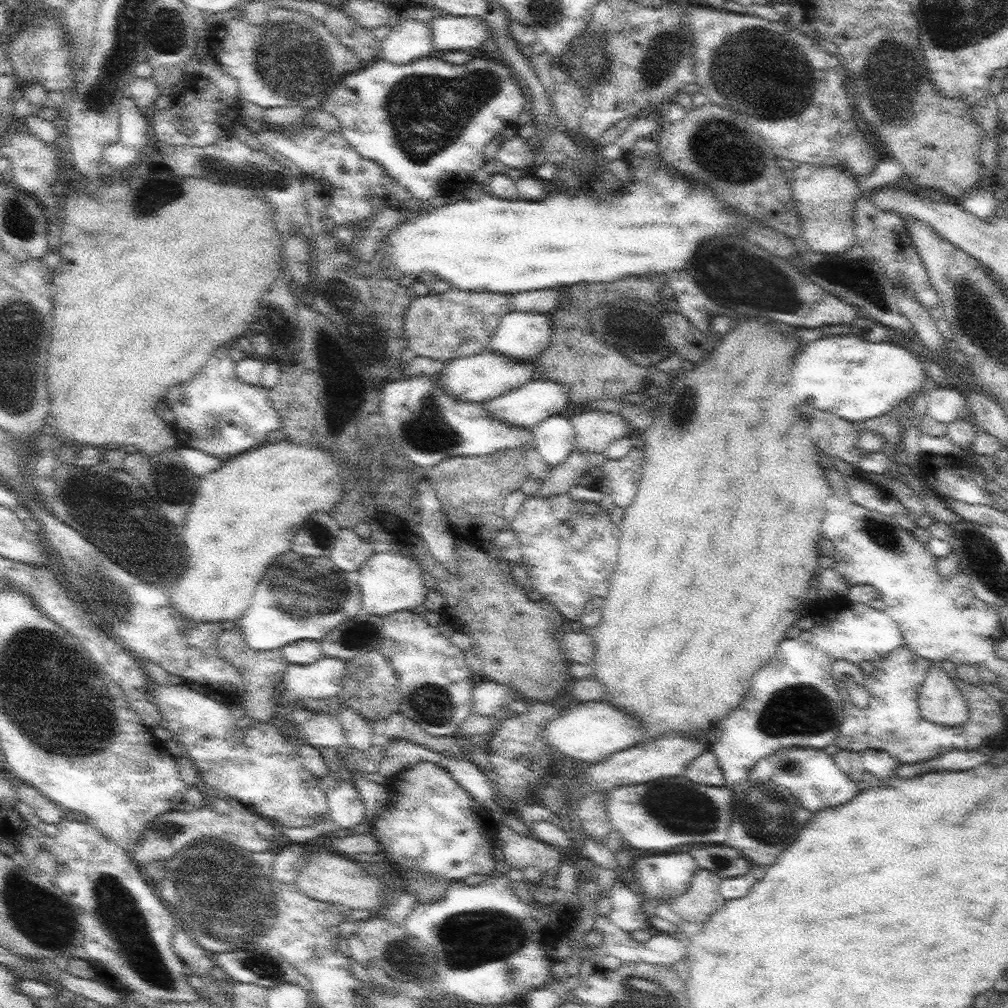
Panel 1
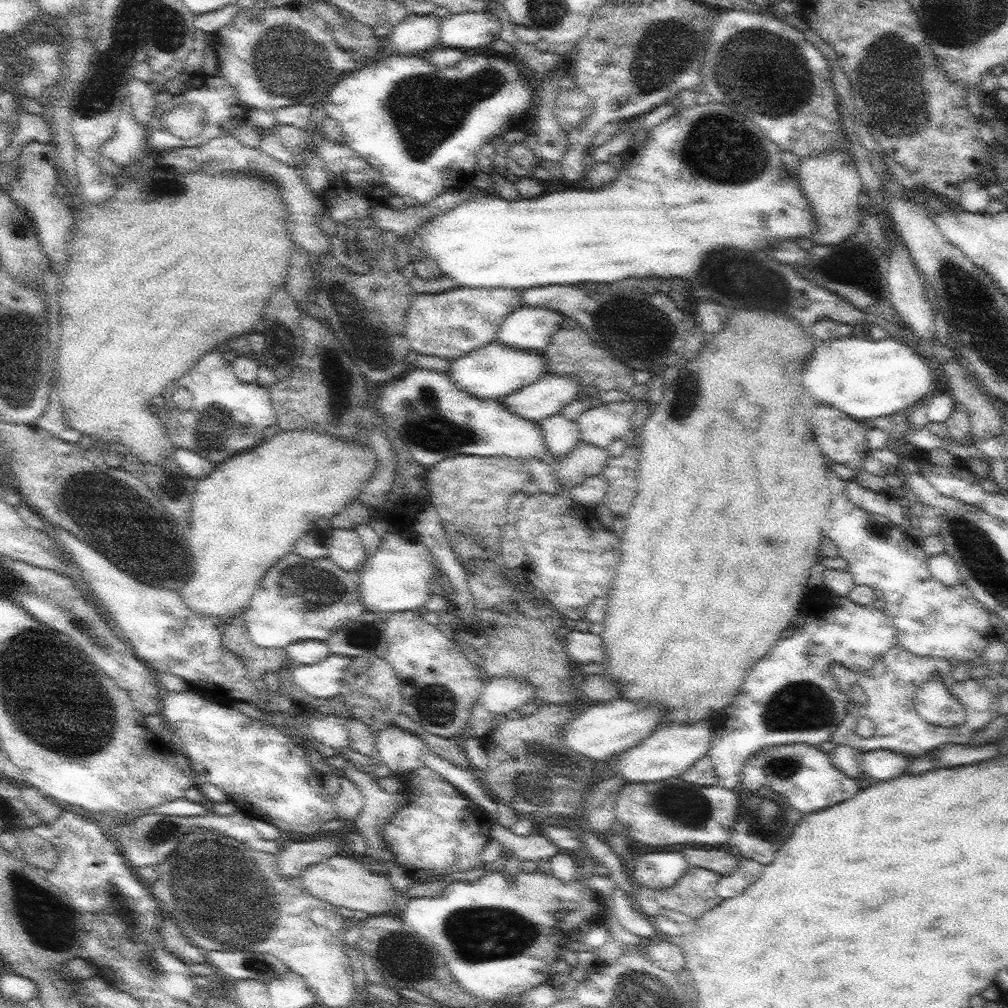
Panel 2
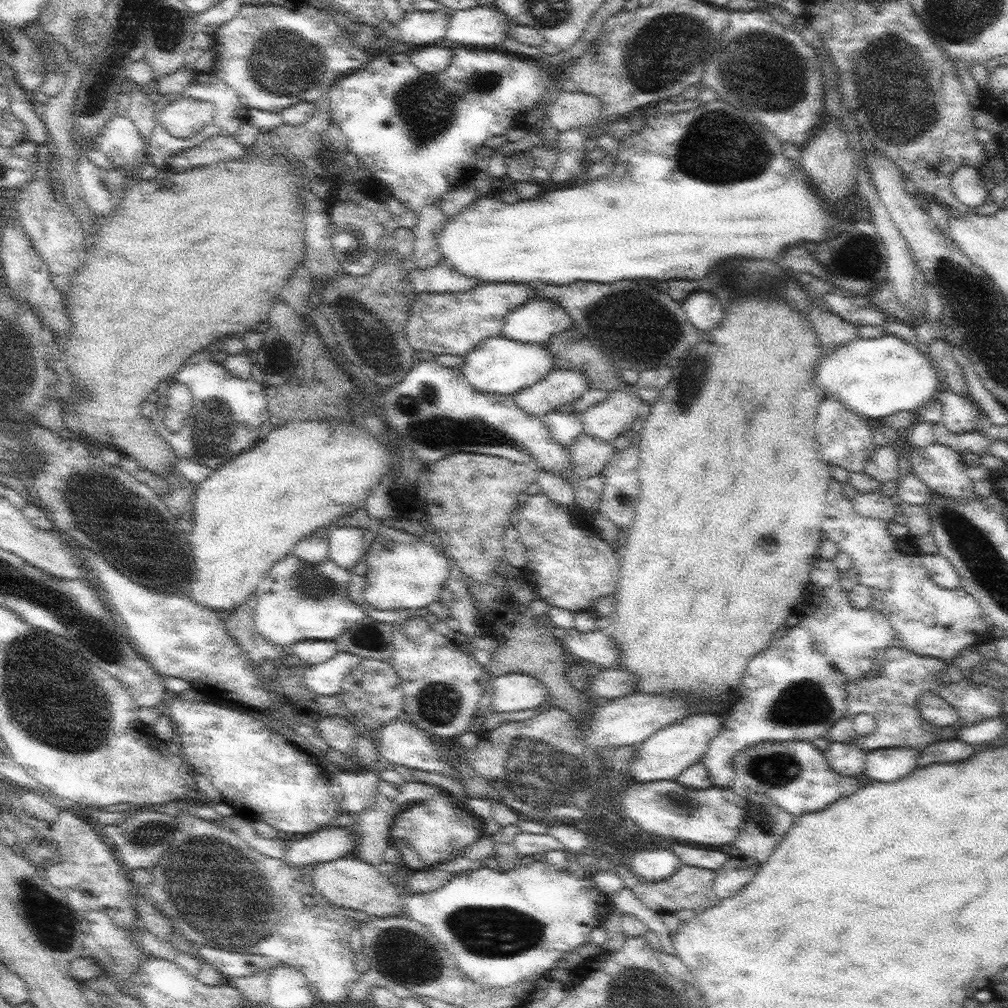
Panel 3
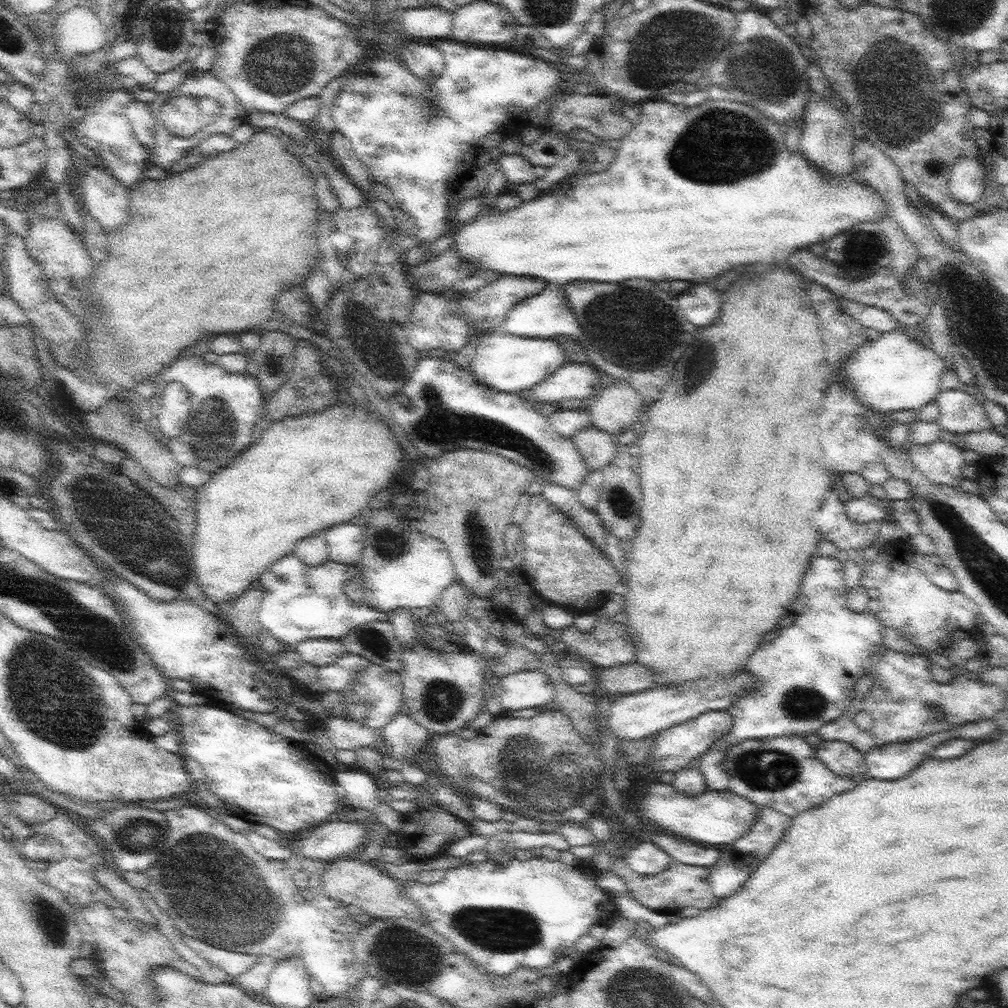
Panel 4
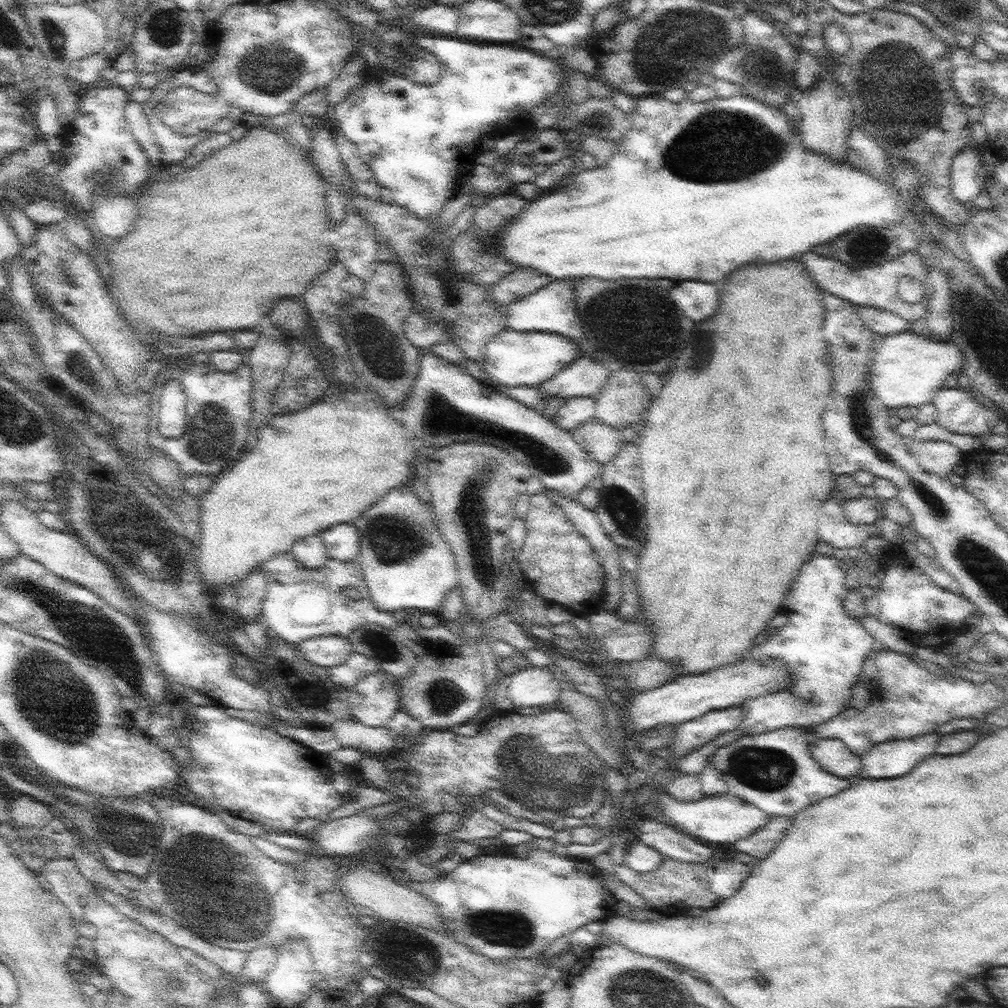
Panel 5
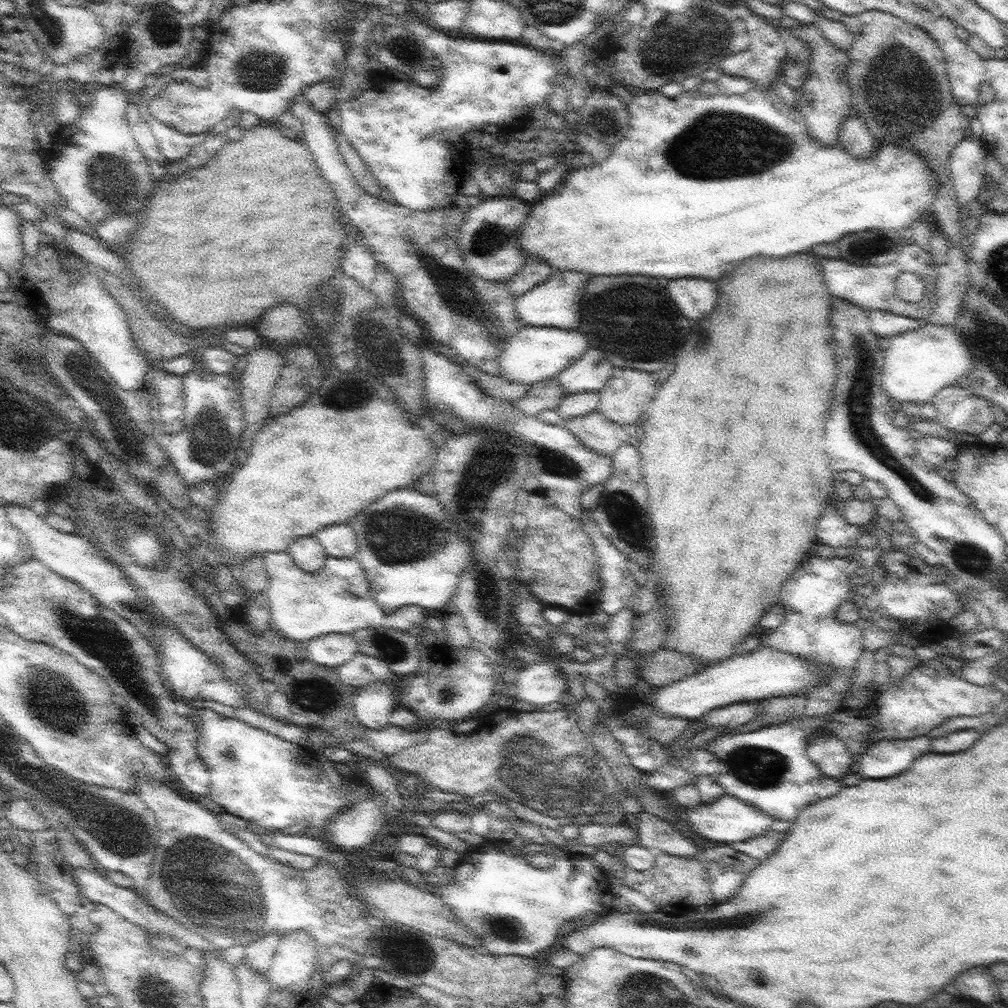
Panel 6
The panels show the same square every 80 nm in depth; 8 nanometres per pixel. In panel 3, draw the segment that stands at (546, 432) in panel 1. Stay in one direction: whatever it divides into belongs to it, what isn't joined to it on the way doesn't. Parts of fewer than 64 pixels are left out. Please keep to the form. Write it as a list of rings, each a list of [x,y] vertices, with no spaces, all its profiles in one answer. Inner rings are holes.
[[[552,411],[542,417],[552,436],[565,447],[570,447],[576,438],[583,433],[585,422],[582,416],[576,412]]]

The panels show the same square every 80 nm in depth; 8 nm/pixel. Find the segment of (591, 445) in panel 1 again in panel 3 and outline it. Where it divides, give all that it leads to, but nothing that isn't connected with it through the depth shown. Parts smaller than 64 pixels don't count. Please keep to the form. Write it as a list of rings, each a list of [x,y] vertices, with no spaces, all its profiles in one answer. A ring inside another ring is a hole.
[[[627,388],[609,391],[606,399],[581,414],[585,422],[583,432],[613,442],[625,432],[636,430],[634,422],[641,417],[642,401],[639,396],[629,394]]]

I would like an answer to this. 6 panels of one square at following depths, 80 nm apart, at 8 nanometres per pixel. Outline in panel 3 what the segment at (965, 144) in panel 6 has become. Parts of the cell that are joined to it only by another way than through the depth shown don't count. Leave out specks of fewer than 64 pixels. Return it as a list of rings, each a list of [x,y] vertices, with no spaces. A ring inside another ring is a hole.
[[[962,165],[952,175],[951,187],[956,198],[965,206],[976,208],[986,204],[989,190],[984,186],[984,179],[972,165]]]

